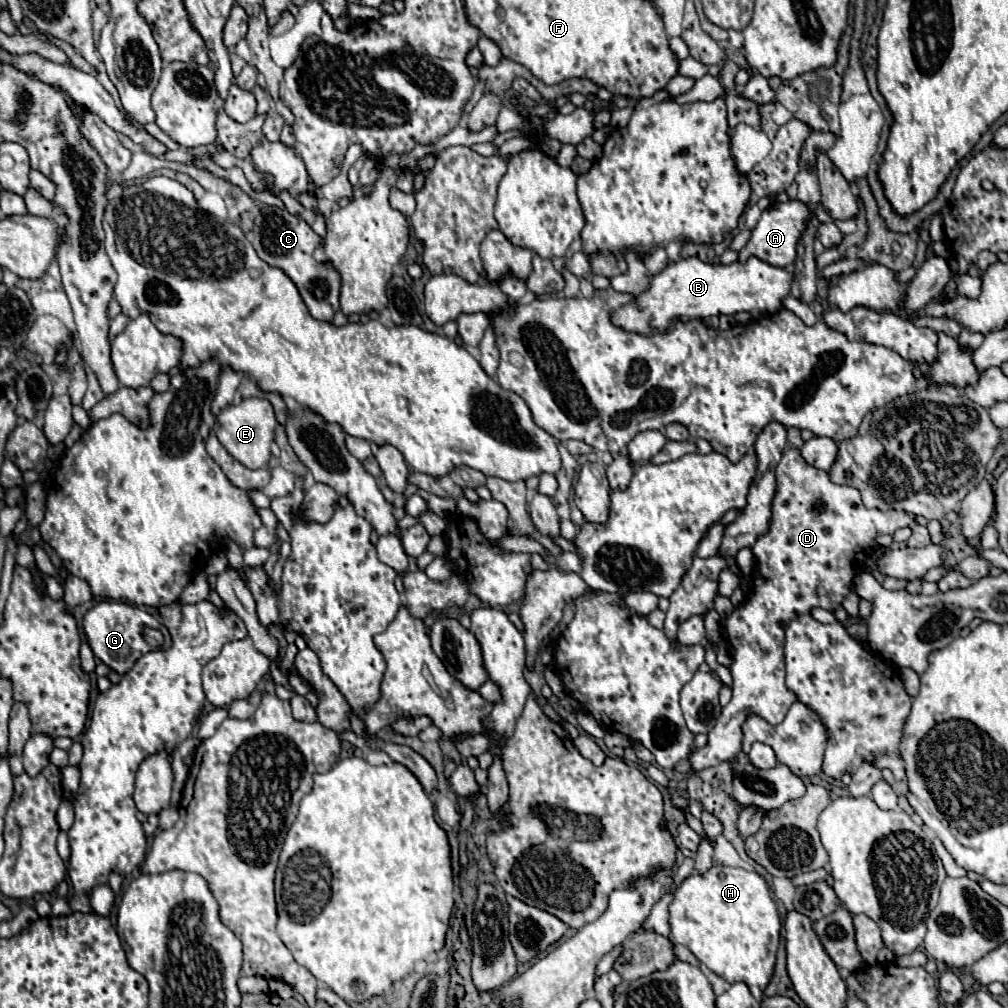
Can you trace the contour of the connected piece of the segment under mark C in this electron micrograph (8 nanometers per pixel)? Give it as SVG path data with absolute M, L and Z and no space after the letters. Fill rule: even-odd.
M265 206L255 218L253 234L255 234L253 248L257 250L259 258L265 260L269 266L281 268L293 280L313 318L331 322L335 312L339 310L341 276L339 272L335 272L335 268L331 268L331 264L317 262L313 258L313 252L323 244L323 238L315 234L305 220L289 214L287 210L269 208L269 206Z

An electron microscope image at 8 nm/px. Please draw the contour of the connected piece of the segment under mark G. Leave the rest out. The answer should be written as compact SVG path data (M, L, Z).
M111 600L97 602L83 618L83 630L87 634L87 642L93 650L93 654L101 662L105 662L109 668L117 670L119 674L125 674L135 664L137 658L141 658L145 652L153 650L153 646L147 642L145 628L155 628L163 634L163 638L165 638L161 644L163 650L167 650L171 646L171 638L169 638L167 628L149 612L139 610L137 606L131 606L127 602L111 602Z

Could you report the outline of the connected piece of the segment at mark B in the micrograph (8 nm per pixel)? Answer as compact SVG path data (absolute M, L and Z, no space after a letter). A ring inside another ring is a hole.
M755 256L747 264L707 264L699 258L681 258L679 262L669 262L659 274L649 276L649 288L633 296L631 302L611 310L611 322L625 332L635 334L663 334L673 322L751 312L755 318L771 316L781 308L781 300L789 294L791 274L785 268L775 268Z

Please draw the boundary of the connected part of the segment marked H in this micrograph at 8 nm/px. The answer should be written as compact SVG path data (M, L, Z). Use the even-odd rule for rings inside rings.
M717 864L705 874L687 876L673 892L669 924L673 944L687 946L701 964L727 982L745 982L751 994L761 1000L773 974L781 932L781 918L761 874Z

